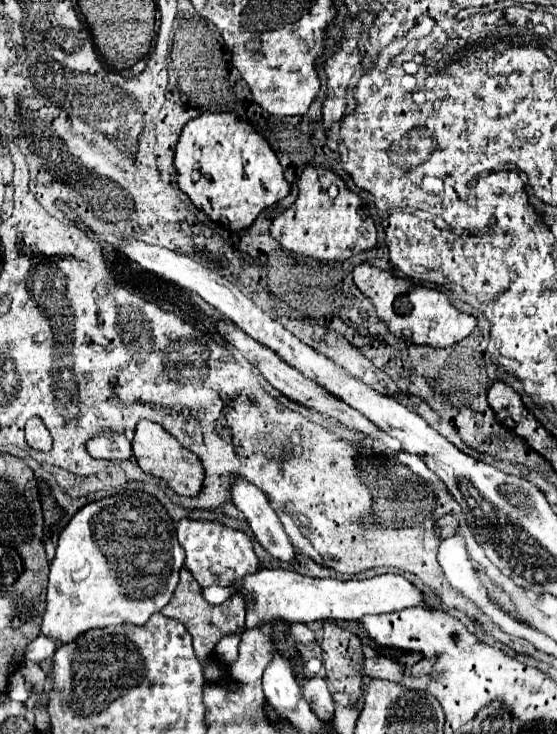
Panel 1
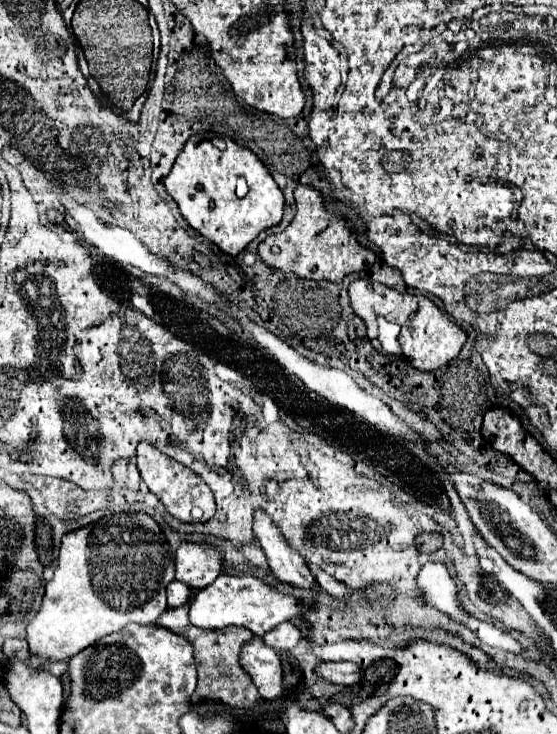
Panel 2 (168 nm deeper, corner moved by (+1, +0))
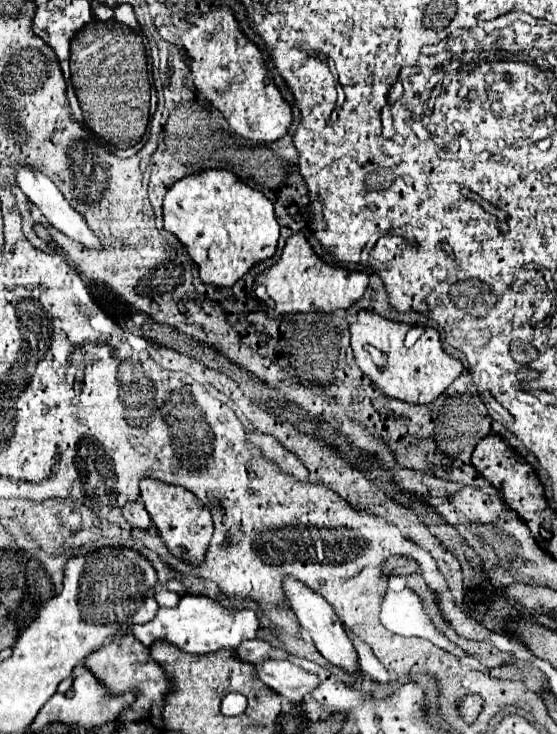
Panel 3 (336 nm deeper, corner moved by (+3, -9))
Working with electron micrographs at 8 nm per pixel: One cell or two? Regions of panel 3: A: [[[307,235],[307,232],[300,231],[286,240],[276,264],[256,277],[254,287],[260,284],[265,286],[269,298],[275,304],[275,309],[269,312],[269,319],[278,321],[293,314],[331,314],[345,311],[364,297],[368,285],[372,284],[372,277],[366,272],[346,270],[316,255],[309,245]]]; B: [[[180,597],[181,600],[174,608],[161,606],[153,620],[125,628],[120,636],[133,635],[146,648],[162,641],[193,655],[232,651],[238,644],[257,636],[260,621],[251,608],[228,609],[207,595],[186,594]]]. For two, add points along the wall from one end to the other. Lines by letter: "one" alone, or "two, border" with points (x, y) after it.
A: one
B: one

